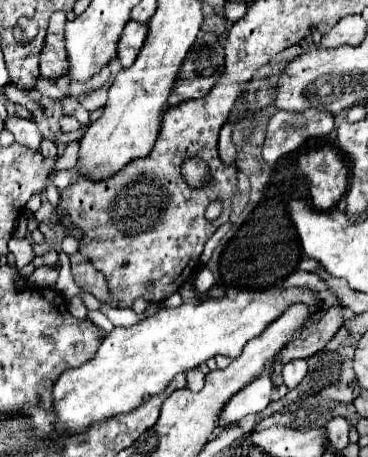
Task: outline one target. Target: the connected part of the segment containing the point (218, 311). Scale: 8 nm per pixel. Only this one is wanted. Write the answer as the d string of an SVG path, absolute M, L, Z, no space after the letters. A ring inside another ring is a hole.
M301 287L239 291L235 297L207 297L197 305L183 303L177 309L163 309L166 306L161 302L161 311L151 317L147 317L146 312L136 314L132 309L113 308L107 303L101 303L100 311L117 329L105 335L91 361L79 369L67 369L57 379L53 387L53 411L57 415L55 427L65 435L79 435L91 423L133 411L145 395L161 393L177 373L185 373L217 355L231 359L239 357L245 343L249 343L253 337L259 337L263 329L269 327L269 323L281 317L287 305L295 303L307 305L311 315L323 311L323 299L315 291Z

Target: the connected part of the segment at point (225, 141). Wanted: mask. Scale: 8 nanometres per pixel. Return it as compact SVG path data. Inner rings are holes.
M225 123L221 133L219 133L219 157L225 159L227 165L235 165L235 145L231 141L231 129L233 129L233 123Z

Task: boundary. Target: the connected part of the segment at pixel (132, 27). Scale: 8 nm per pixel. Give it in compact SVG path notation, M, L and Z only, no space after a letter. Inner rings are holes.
M135 21L127 23L117 47L117 55L123 67L133 65L133 61L137 59L137 53L141 51L141 45L145 43L145 37L147 37L147 23L145 25Z

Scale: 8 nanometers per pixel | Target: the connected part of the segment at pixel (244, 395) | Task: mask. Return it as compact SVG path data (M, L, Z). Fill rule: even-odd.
M257 377L253 383L245 385L239 393L235 393L229 403L225 403L225 409L221 411L219 425L235 425L247 415L257 415L261 413L273 393L273 383L269 377Z

